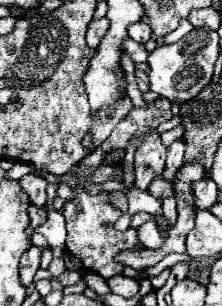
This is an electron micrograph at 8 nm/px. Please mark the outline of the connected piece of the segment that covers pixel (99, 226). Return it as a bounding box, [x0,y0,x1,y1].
[64,188,138,278]

